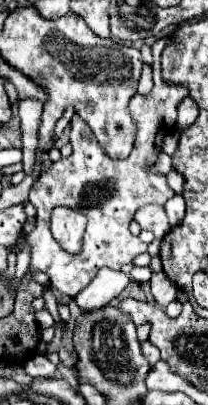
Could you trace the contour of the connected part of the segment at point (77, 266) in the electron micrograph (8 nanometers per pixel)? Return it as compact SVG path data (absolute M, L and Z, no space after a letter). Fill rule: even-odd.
M161 37L153 43L153 89L147 95L133 95L129 101L131 117L137 121L137 137L133 151L123 161L113 161L109 157L97 159L95 167L91 169L91 129L89 125L75 115L71 119L71 147L73 153L67 159L53 163L53 167L39 177L29 193L29 201L37 207L37 227L27 235L31 245L31 269L39 269L49 275L51 285L61 293L75 297L83 291L91 279L97 275L101 267L111 267L119 271L125 263L131 263L139 254L147 251L148 245L139 242L139 238L129 237L129 223L137 209L157 203L163 205L175 191L167 185L167 177L163 173L151 173L151 167L163 153L163 139L167 137L167 111L169 117L177 117L177 105L187 97L185 87L169 87L161 77L161 51L171 39ZM55 207L69 207L87 217L87 231L83 239L83 249L75 257L59 247L53 239L49 225L51 225L51 211Z

